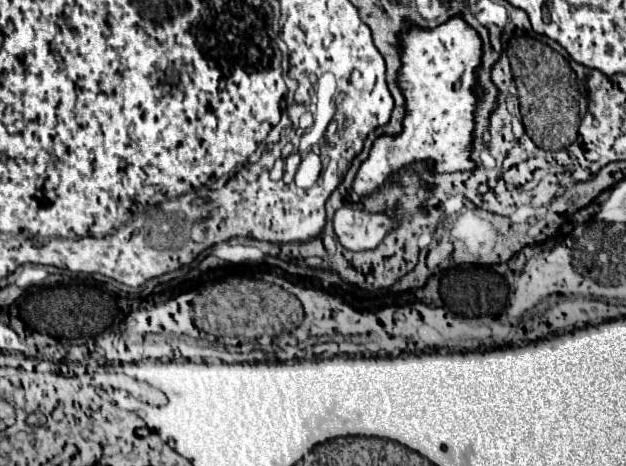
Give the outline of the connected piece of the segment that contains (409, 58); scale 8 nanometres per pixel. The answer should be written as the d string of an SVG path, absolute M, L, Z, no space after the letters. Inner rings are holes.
M453 17L447 23L435 27L435 29L419 29L411 27L407 33L403 33L403 67L399 71L399 85L405 95L406 114L403 119L403 129L399 137L379 137L373 145L367 161L361 165L353 189L359 195L369 195L377 187L381 187L389 173L399 171L401 167L413 163L413 161L435 161L437 173L453 173L456 171L469 171L475 169L475 163L470 158L472 152L473 131L473 107L477 103L477 97L473 95L473 87L477 83L477 67L481 63L481 41L479 35L461 19Z

